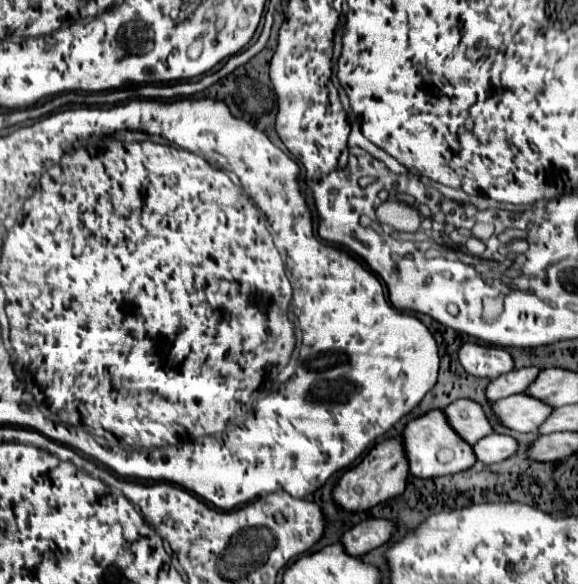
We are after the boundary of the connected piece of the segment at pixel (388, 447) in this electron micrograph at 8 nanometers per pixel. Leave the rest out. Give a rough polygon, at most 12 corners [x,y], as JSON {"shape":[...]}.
{"shape":[[387,438],[351,470],[333,498],[369,510],[409,478],[401,438]]}

